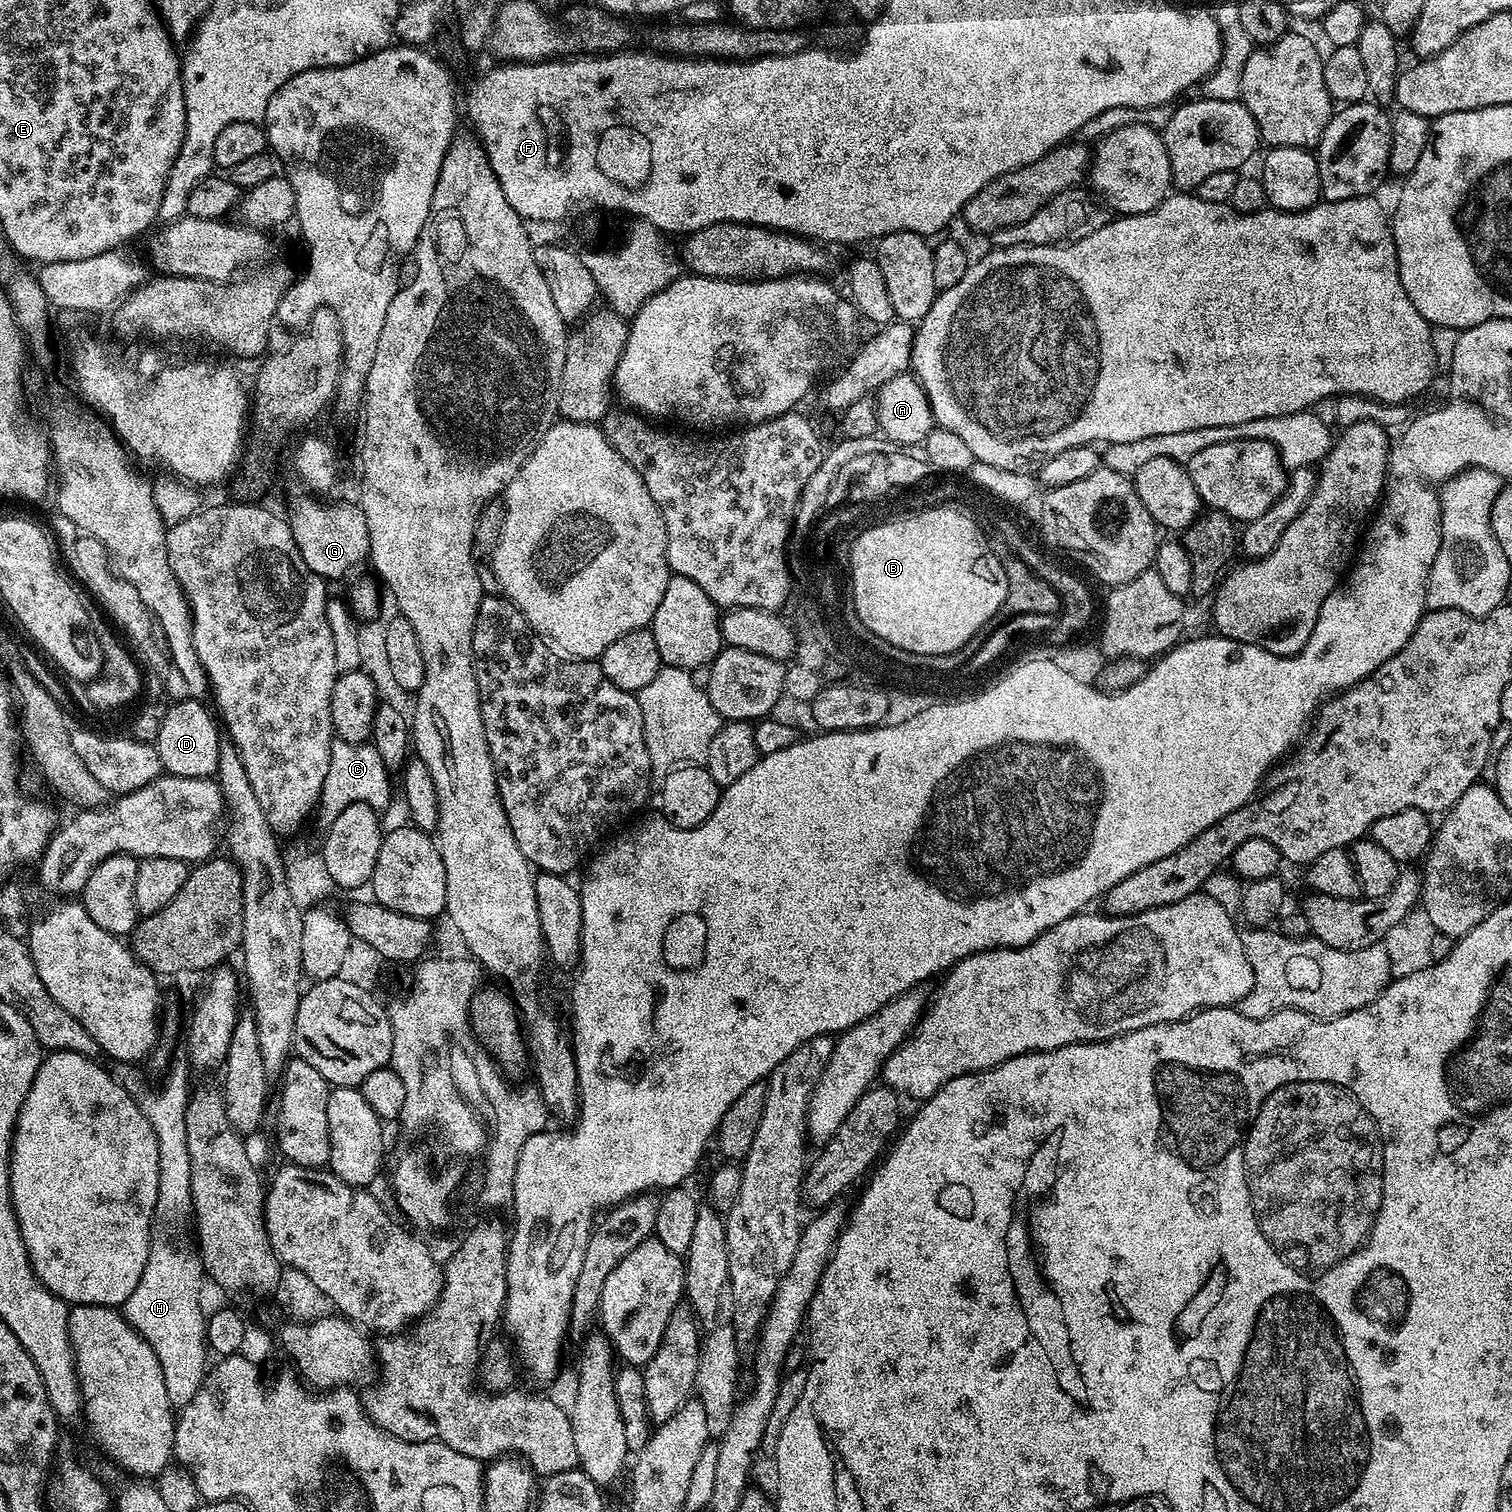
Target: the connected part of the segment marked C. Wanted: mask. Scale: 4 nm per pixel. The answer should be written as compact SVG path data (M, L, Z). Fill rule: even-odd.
M333 739L330 746L330 770L326 770L326 782L322 782L322 794L318 805L321 829L327 828L346 810L346 806L365 804L378 814L392 800L392 784L388 767L382 762L378 750L370 742L355 744L345 740Z

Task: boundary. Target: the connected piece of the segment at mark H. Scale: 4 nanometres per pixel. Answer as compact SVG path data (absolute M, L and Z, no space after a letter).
M157 1239L148 1249L146 1270L142 1270L142 1278L138 1278L134 1294L130 1294L130 1298L122 1306L125 1320L139 1336L150 1342L150 1350L158 1354L158 1362L162 1366L162 1378L166 1378L166 1394L174 1406L189 1404L206 1383L210 1352L204 1338L206 1311L204 1312L203 1306L200 1305L200 1276L202 1277L200 1257L193 1249L191 1252L190 1249L183 1248L172 1240Z

